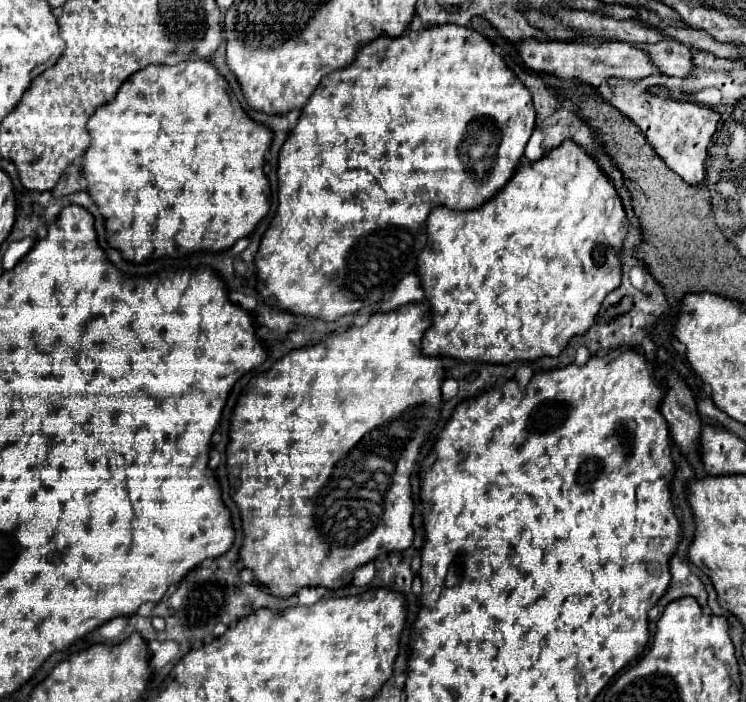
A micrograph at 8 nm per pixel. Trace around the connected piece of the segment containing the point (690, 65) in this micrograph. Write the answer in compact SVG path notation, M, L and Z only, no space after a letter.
M658 42L658 44L642 44L644 50L650 52L654 64L660 68L660 74L688 78L696 66L688 46L678 42Z

